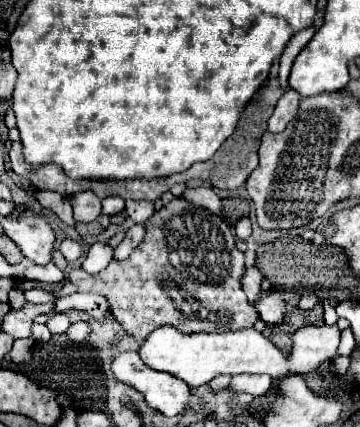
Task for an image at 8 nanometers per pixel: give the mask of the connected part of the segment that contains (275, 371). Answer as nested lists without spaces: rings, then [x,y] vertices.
[[[172,325],[154,329],[146,341],[142,341],[138,355],[140,359],[156,369],[180,377],[190,387],[198,387],[214,379],[216,375],[238,375],[238,373],[266,373],[274,379],[288,373],[306,375],[316,371],[322,363],[336,359],[340,345],[340,329],[336,325],[306,325],[292,333],[290,353],[280,351],[270,339],[256,329],[242,329],[234,333],[182,333]]]

